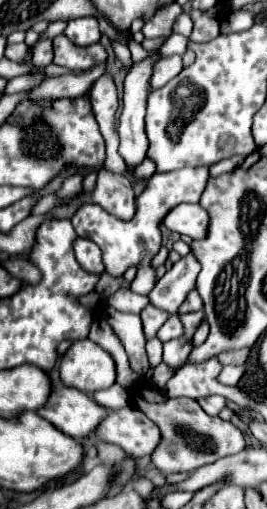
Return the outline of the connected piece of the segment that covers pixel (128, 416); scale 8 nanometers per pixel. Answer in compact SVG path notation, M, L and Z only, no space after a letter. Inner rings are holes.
M135 407L111 411L95 429L97 439L119 445L125 453L135 457L149 457L159 443L159 429L139 413Z

